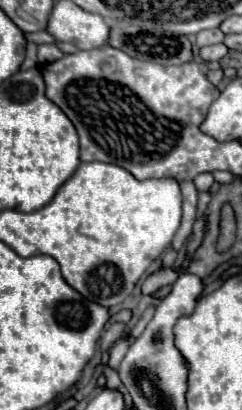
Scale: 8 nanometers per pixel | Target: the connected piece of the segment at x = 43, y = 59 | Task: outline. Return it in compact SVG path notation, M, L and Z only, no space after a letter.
M48 43L48 45L38 45L38 61L40 65L46 65L46 63L52 63L56 59L60 59L64 53L54 45L54 43Z

